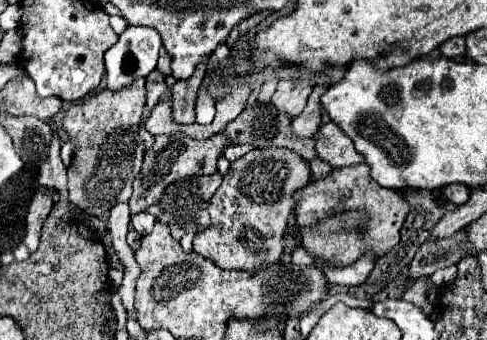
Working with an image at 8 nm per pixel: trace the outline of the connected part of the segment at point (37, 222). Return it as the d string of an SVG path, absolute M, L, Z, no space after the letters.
M37 192L29 204L29 212L27 212L27 232L25 232L25 238L23 242L29 246L31 252L37 250L37 244L39 244L39 236L41 236L41 228L49 216L53 208L53 196L49 192Z

